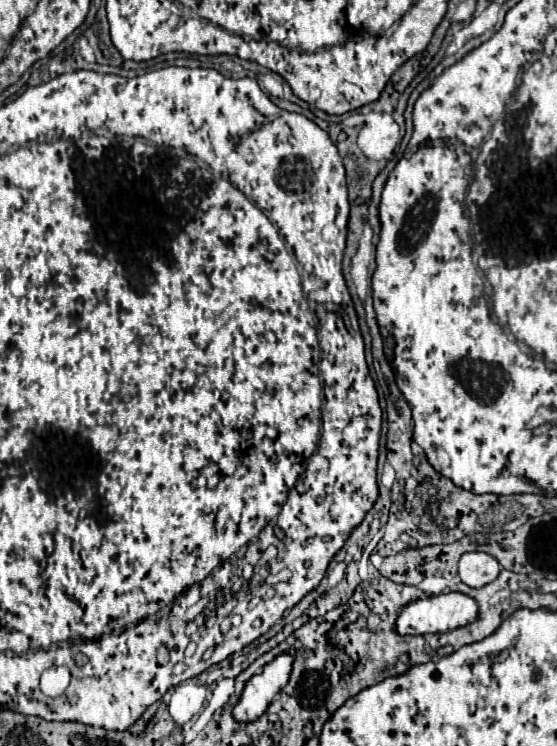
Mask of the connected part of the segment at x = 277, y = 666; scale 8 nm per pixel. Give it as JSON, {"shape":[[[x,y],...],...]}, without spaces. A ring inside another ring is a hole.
{"shape":[[[281,653],[273,661],[269,661],[261,673],[253,675],[239,697],[239,703],[233,707],[233,717],[239,723],[251,723],[259,719],[267,707],[271,705],[273,697],[287,685],[293,667],[293,655]]]}

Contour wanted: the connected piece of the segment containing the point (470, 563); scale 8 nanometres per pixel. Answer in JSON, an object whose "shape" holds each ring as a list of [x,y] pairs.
{"shape":[[[481,551],[463,553],[463,559],[459,559],[459,577],[469,587],[483,587],[495,581],[499,571],[499,561]]]}

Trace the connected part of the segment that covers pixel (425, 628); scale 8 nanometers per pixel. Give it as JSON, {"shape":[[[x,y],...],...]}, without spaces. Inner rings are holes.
{"shape":[[[441,593],[433,597],[423,597],[407,603],[403,611],[399,611],[399,619],[395,621],[395,631],[399,635],[425,635],[425,633],[445,633],[467,623],[473,623],[479,617],[479,605],[475,599],[463,593]]]}

